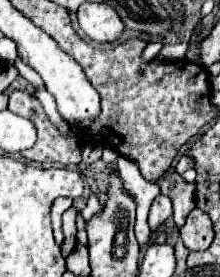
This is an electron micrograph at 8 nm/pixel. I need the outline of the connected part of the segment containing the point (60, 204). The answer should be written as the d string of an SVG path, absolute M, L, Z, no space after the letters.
M58 197L58 199L54 199L54 203L52 203L52 211L50 211L53 235L56 237L56 243L58 245L62 245L62 231L60 231L60 225L62 225L62 221L60 221L60 217L62 217L62 213L66 211L66 209L70 209L72 207L72 199L70 197Z

